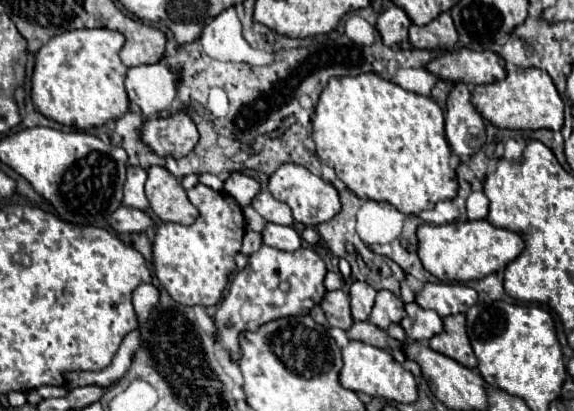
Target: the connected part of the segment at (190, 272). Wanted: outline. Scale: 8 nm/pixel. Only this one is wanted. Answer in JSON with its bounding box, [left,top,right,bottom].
[151,183,246,307]

